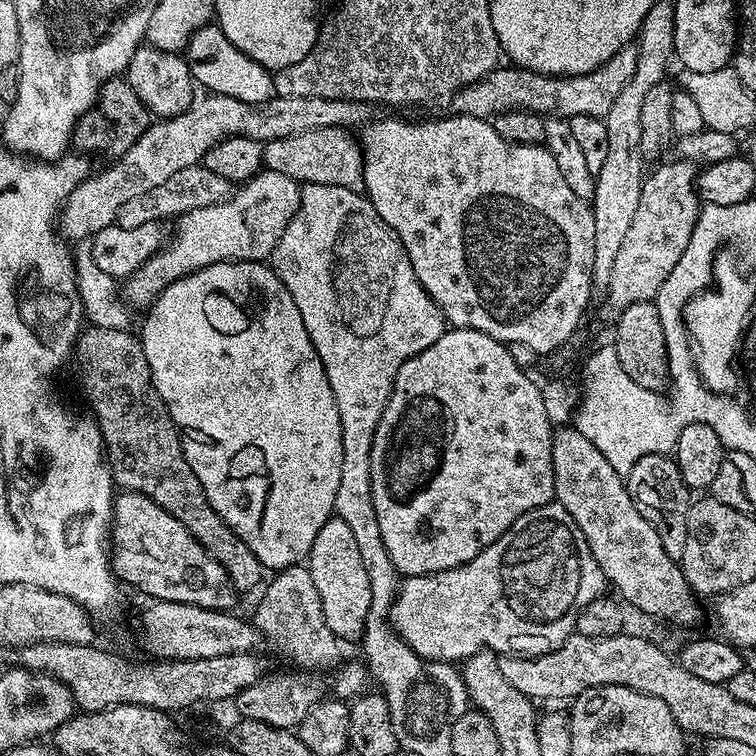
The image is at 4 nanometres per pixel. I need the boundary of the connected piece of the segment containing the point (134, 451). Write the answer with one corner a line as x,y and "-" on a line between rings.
88,326
74,345
74,360
80,363
80,388
100,428
104,454
115,483
121,489
141,492
162,506
166,514
178,518
192,537
223,566
237,593
255,593
266,580
264,564
258,562
254,550
222,522
218,510
210,506
202,482
198,482
194,470
190,470
190,462
186,462
185,441
154,386
146,354
139,339
130,332

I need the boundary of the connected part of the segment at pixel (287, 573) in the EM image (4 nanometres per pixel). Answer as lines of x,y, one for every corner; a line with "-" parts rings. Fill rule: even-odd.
298,563
279,569
273,576
276,577
273,580
271,577
259,593
260,605
254,615
256,631
266,644
268,640
269,646
281,652
286,659
304,668
331,669
337,663
338,641
330,626
326,626
326,614
322,614
322,598
318,598
318,586
314,586
310,570
303,563

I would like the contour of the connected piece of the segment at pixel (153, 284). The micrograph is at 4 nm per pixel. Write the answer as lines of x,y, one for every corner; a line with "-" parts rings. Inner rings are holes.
261,170
251,180
244,181
222,202
214,206
202,206
200,210
190,210
175,221
176,229
171,229
170,239
159,252
155,252
141,268
123,281
122,296
129,305
147,309
158,294
183,276
202,270
211,264
227,260
267,261
276,248
282,230
290,226
290,218
300,205
301,185
286,174

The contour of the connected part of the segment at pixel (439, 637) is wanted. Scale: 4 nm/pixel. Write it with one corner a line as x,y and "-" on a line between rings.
553,502
543,504
526,514
522,514
522,518
515,520
510,526
510,530
506,530
506,534
502,534
502,538
498,538
490,546
486,546
486,550
482,550
482,554
478,554
478,558
470,558
470,562
466,562
462,566
435,572
429,576
407,577
401,583
400,590
396,594
396,601
392,603
390,623
398,635
419,656
427,660
463,662
469,660
475,652
483,652
485,650
491,650
501,657
518,656
521,658
535,658
537,656
545,656
561,648
569,636
576,632
576,619
578,618
578,614
583,608
590,606
590,602
594,602
599,596
605,595
605,592
606,581
604,579
604,572
598,566
598,562
590,550
588,539
584,537
582,530
578,530
578,522
574,522
574,518
570,518
567,510
562,505

